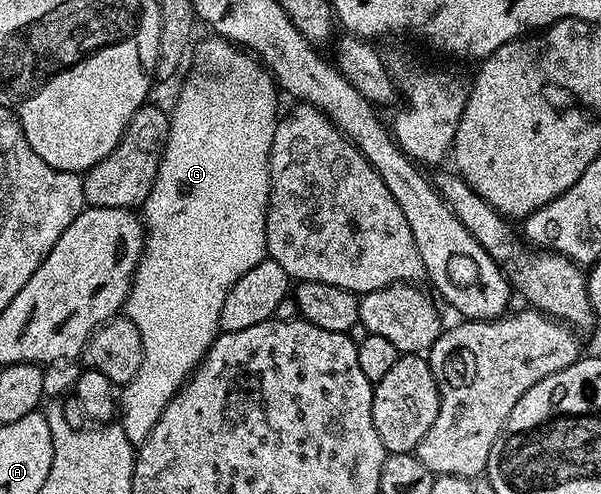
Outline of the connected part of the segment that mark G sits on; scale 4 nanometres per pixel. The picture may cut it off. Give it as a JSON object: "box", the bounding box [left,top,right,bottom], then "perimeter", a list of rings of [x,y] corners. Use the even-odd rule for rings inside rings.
{"box":[118,34,278,446],"perimeter":[[[215,34],[209,37],[195,45],[190,60],[192,73],[185,78],[176,105],[170,108],[168,137],[158,174],[142,205],[144,254],[136,263],[136,273],[132,275],[132,285],[122,309],[123,315],[138,326],[142,338],[142,366],[138,366],[136,377],[118,392],[118,421],[132,446],[139,446],[150,438],[150,430],[154,430],[158,418],[162,418],[162,410],[176,397],[181,384],[195,372],[220,335],[222,302],[226,302],[230,286],[234,286],[246,270],[254,270],[268,255],[268,159],[278,119],[278,85],[272,73],[251,52]]]}

